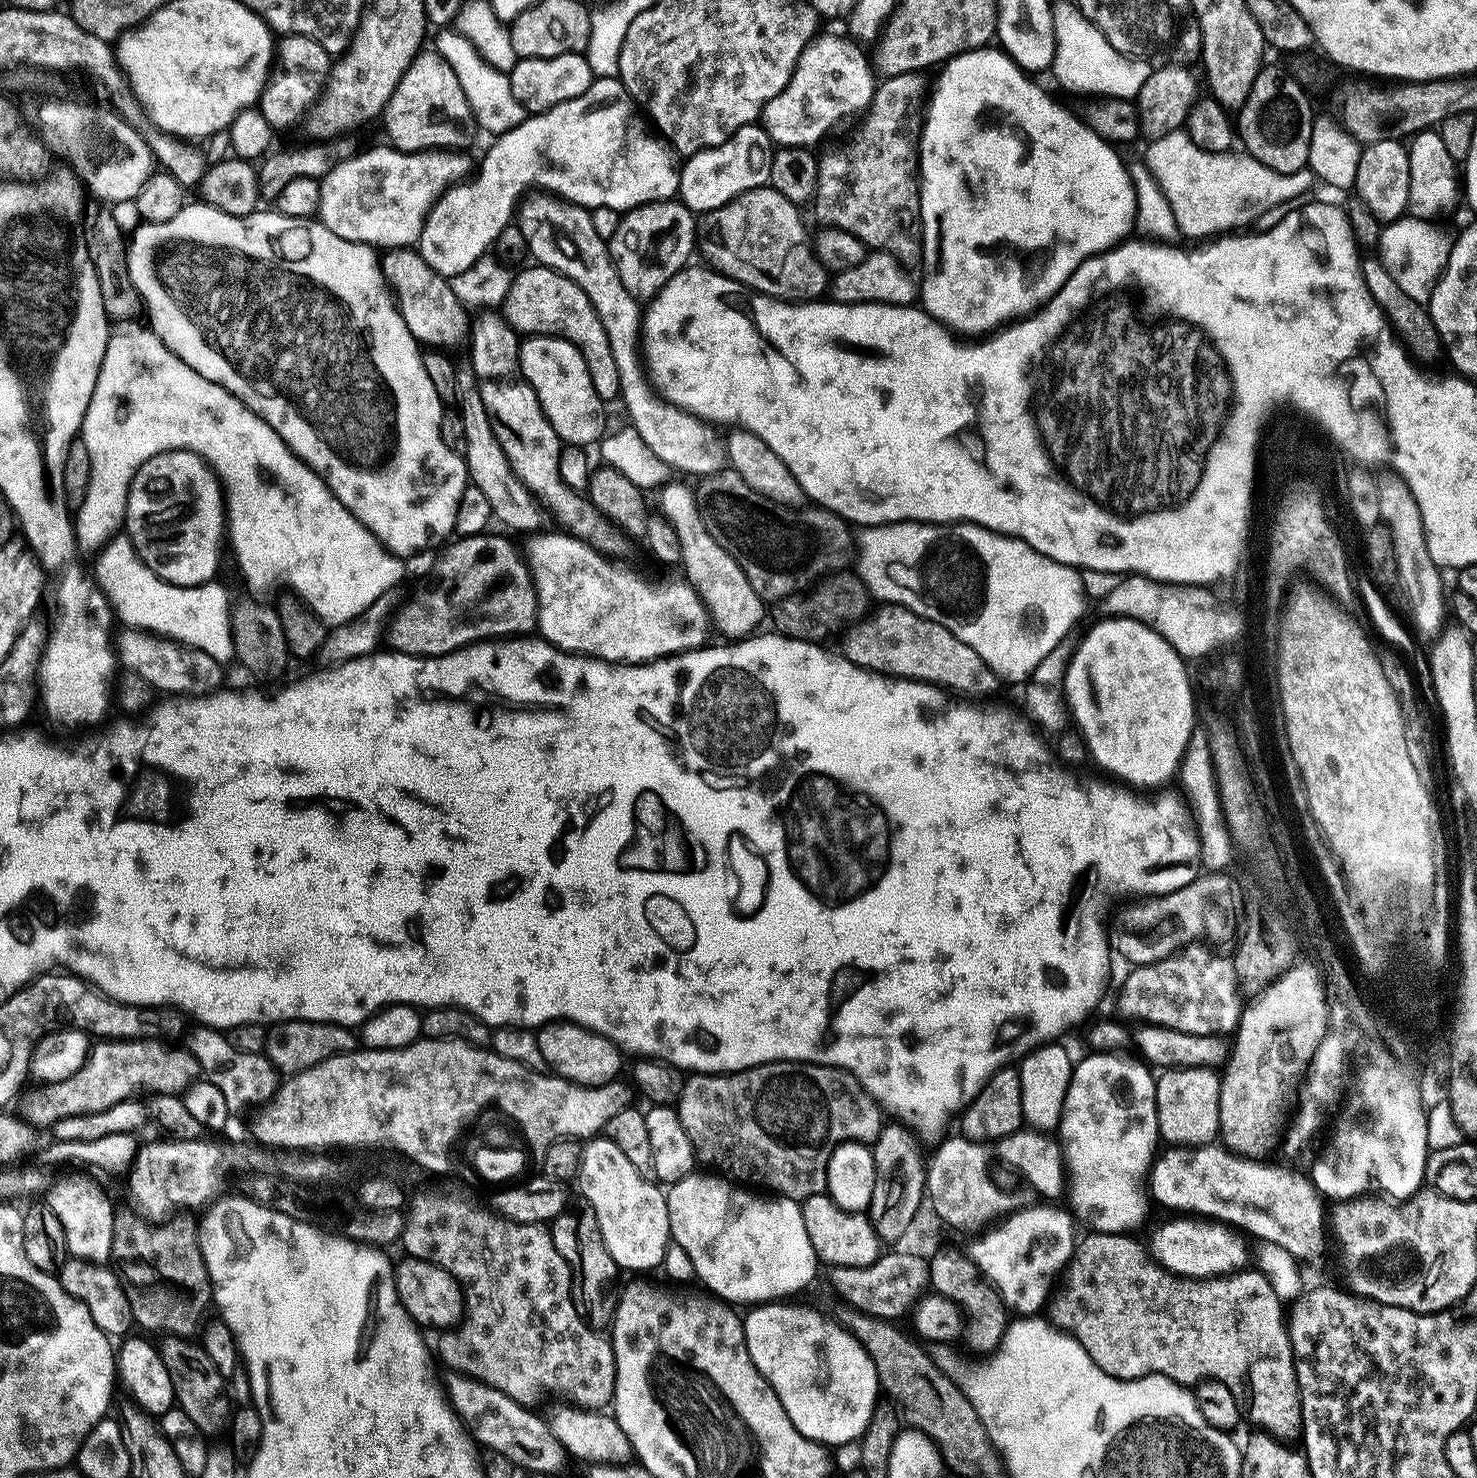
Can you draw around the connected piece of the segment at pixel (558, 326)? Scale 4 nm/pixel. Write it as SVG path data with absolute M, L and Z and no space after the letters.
M531 266L512 279L510 294L506 294L502 315L511 328L520 334L558 336L570 342L580 351L590 370L590 382L601 400L611 402L620 396L618 362L614 362L614 350L610 350L610 338L602 326L602 318L594 310L590 298L570 278L543 266Z

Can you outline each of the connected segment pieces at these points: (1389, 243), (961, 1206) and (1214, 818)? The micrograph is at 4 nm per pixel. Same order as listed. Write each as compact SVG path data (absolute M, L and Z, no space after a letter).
M1411 214L1385 223L1380 229L1378 259L1384 268L1398 282L1398 287L1406 290L1412 300L1427 302L1444 265L1448 262L1449 249L1443 244L1439 234L1430 226L1427 219L1416 219Z
M956 1134L953 1140L946 1141L933 1156L931 1153L927 1161L926 1196L930 1201L931 1211L935 1212L945 1225L954 1224L962 1228L966 1224L986 1220L995 1212L1003 1213L1009 1207L1007 1198L996 1193L991 1178L984 1176L980 1169L980 1156L976 1153L979 1148L982 1148L981 1141Z
M1200 726L1192 729L1188 749L1184 751L1184 759L1180 762L1178 780L1184 783L1188 804L1196 815L1194 832L1198 837L1199 857L1203 867L1208 870L1227 869L1224 867L1231 862L1232 854L1234 858L1234 836L1228 833L1229 821L1226 819L1226 811L1222 803L1222 792L1218 787L1216 766L1212 762L1212 751L1208 745L1207 734Z

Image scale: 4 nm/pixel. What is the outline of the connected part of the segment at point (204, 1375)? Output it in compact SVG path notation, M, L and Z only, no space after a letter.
M169 1336L161 1341L158 1351L166 1366L166 1374L170 1374L175 1407L182 1409L186 1418L190 1418L190 1422L194 1422L205 1437L213 1438L219 1432L221 1435L227 1429L234 1407L233 1401L226 1395L226 1377L214 1370L214 1362L210 1362L199 1343L179 1336Z

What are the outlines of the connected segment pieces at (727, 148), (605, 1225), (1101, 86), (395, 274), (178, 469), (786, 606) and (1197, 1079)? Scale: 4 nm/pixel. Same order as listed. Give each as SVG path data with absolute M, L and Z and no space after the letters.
M759 123L747 124L742 130L738 130L722 146L707 148L702 152L687 157L680 168L679 199L693 214L703 214L720 206L726 206L728 202L741 196L743 192L750 192L755 188L765 187L772 179L772 153L774 145L768 136L768 131Z
M606 1138L589 1139L581 1147L579 1180L580 1192L588 1203L585 1205L594 1214L596 1229L602 1234L602 1242L610 1258L614 1258L617 1269L629 1268L632 1272L659 1269L672 1235L668 1198L661 1185L642 1178L626 1154Z
M1057 3L1052 9L1052 17L1056 58L1051 71L1056 72L1056 80L1062 87L1072 92L1089 92L1092 96L1108 96L1112 100L1131 101L1139 97L1150 71L1145 61L1134 60L1114 50L1102 32L1077 10L1075 3Z
M393 248L385 251L382 256L382 277L385 285L394 293L398 301L398 314L406 322L410 334L424 346L448 346L450 342L460 340L469 335L470 316L464 305L454 298L451 283L441 273L435 272L420 256L419 251L407 248Z
M173 450L163 452L154 458L144 461L141 468L136 469L135 474L131 477L129 484L128 501L125 506L125 516L122 523L123 531L128 537L128 541L134 546L134 550L142 558L142 562L146 566L150 566L150 570L154 570L154 574L158 574L170 586L177 588L193 588L196 584L206 584L213 579L212 576L216 572L216 567L220 564L220 539L226 536L226 497L222 491L222 481L213 471L211 464L203 460L197 452L181 452Z
M837 574L807 594L797 594L775 601L773 608L776 609L773 612L771 609L770 620L772 616L773 622L776 623L775 631L779 635L795 640L824 642L827 636L839 637L845 630L864 620L870 612L868 600L870 601L869 590L859 575Z
M1169 1068L1155 1077L1159 1139L1168 1146L1211 1145L1220 1136L1220 1076L1210 1068Z

